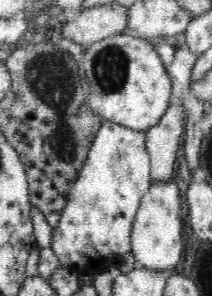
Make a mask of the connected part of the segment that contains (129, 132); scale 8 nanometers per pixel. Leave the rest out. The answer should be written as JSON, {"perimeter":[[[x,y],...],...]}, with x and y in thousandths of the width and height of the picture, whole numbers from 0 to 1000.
{"perimeter":[[[486,405],[415,500],[410,534],[349,615],[330,676],[283,720],[278,760],[250,774],[241,838],[283,895],[363,929],[406,922],[443,936],[524,899],[547,902],[557,868],[623,855],[618,770],[665,676],[693,659],[712,622],[708,527],[689,503],[684,449]]]}

